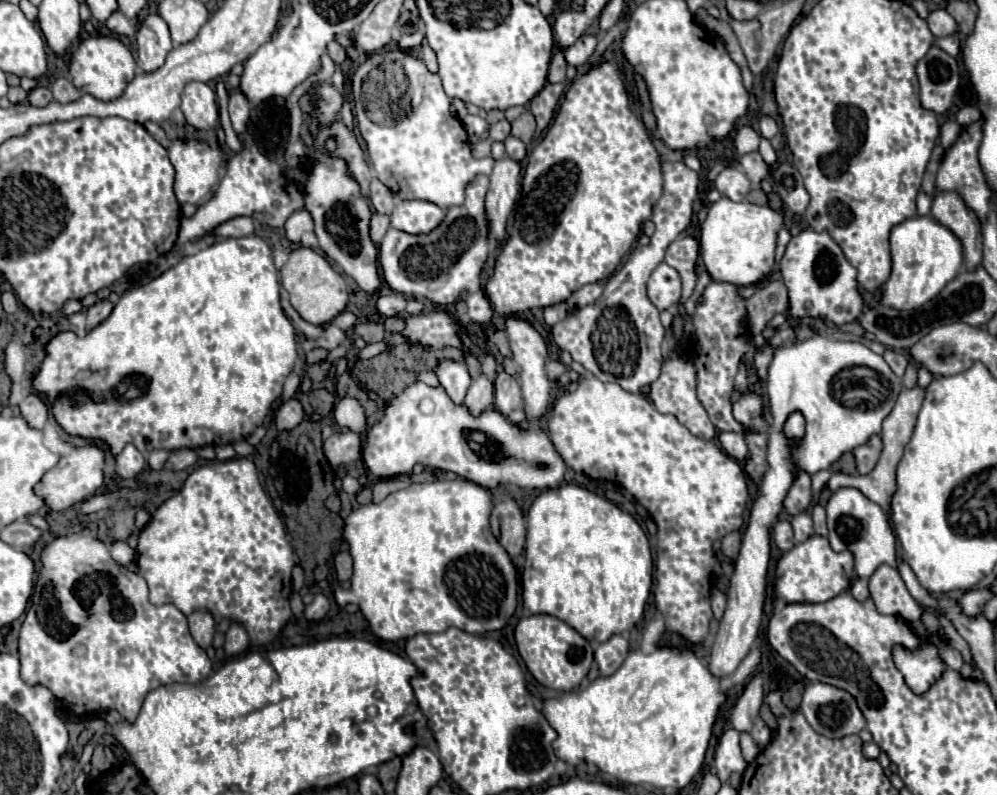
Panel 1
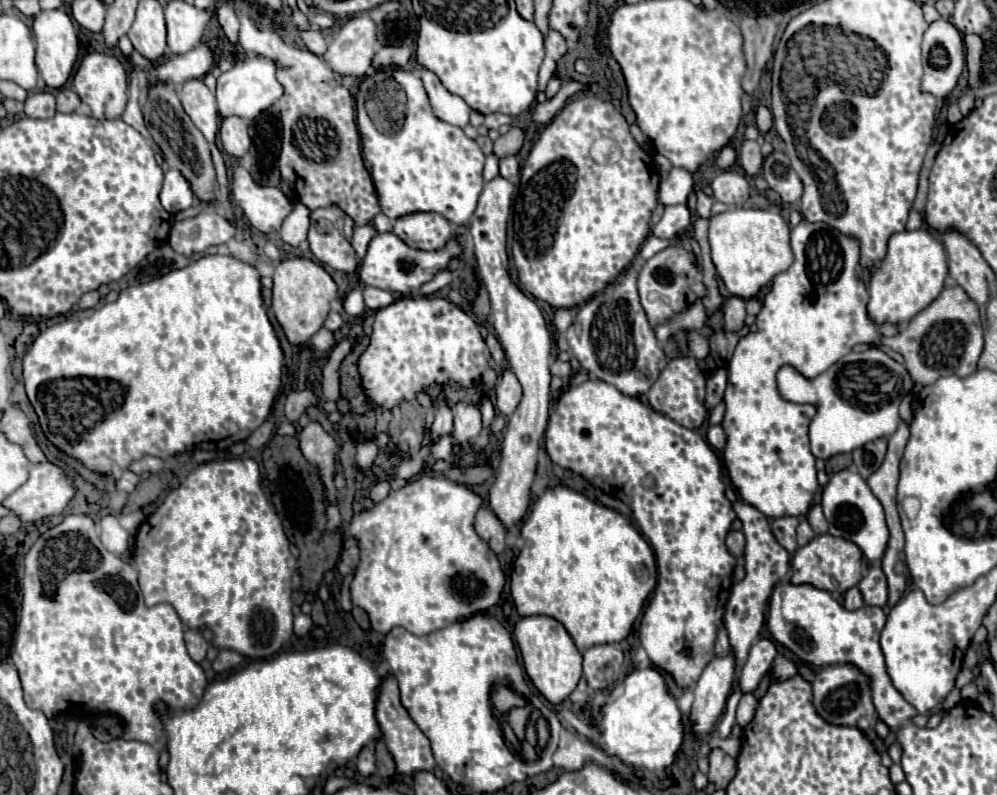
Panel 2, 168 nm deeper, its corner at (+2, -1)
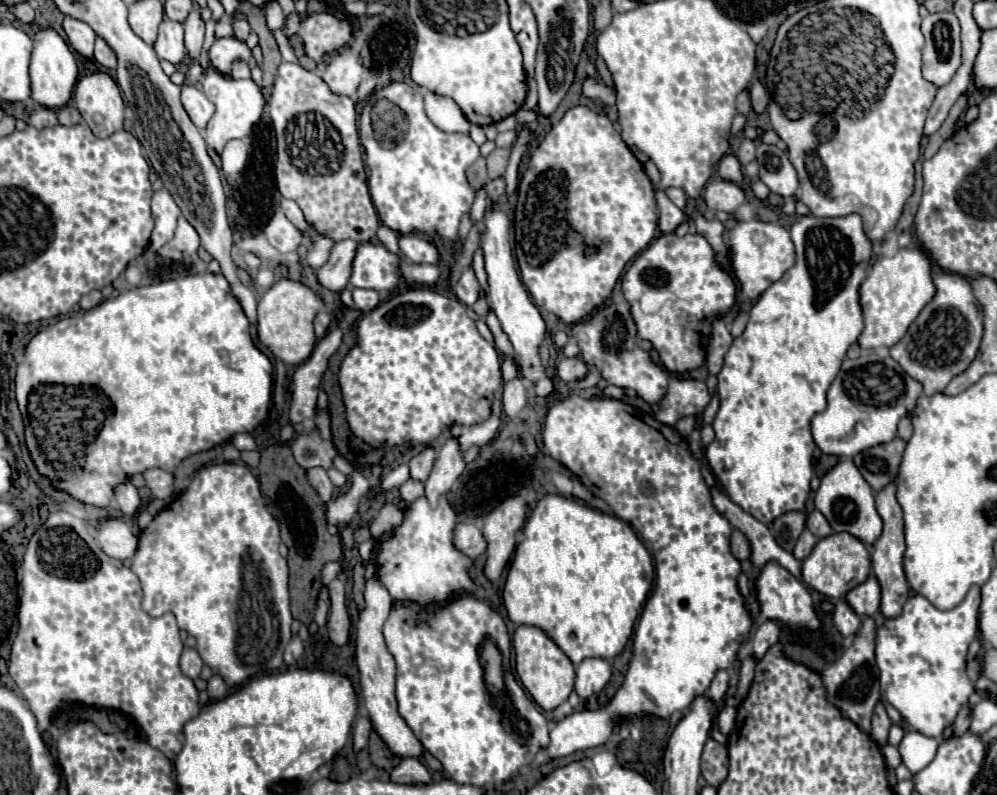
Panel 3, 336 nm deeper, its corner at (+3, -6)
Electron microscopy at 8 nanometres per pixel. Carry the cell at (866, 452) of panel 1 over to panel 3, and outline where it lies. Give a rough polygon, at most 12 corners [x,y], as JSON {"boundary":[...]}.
{"boundary":[[895,437],[853,457],[879,491],[897,477],[905,441]]}

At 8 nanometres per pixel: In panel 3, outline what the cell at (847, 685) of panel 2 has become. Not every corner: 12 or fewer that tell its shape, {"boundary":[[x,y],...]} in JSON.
{"boundary":[[875,623],[821,673],[827,701],[867,735],[881,701]]}

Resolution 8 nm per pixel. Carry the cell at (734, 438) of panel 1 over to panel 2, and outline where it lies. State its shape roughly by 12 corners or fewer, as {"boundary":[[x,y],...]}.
{"boundary":[[710,426],[706,432],[710,446],[724,448],[722,426]]}

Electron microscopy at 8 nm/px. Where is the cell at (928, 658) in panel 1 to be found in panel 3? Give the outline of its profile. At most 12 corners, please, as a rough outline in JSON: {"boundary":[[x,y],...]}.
{"boundary":[[981,587],[877,629],[881,695],[939,737],[973,693]]}

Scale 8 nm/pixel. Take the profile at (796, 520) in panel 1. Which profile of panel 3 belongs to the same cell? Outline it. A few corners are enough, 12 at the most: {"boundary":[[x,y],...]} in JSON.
{"boundary":[[803,531],[793,555],[801,561],[805,559],[817,537],[811,531]]}

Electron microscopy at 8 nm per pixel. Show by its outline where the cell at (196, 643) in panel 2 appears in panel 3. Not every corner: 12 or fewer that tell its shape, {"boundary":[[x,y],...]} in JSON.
{"boundary":[[185,647],[181,671],[187,677],[199,677],[203,661],[197,649]]}

